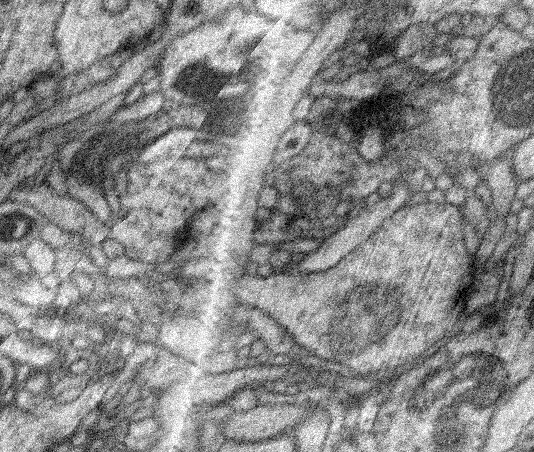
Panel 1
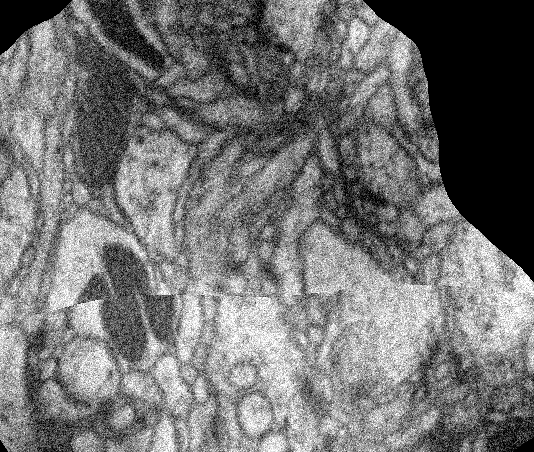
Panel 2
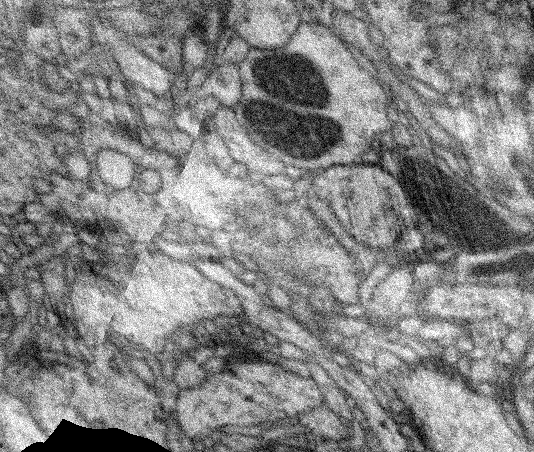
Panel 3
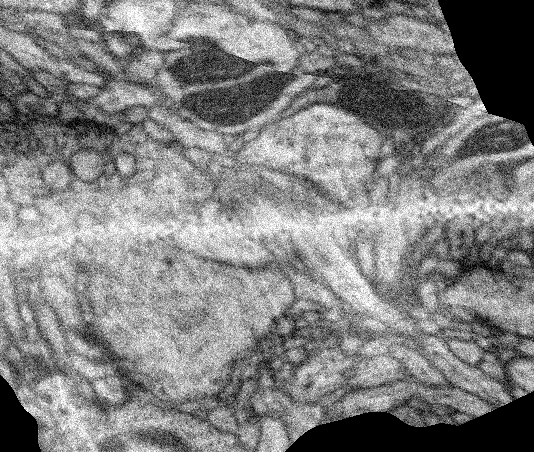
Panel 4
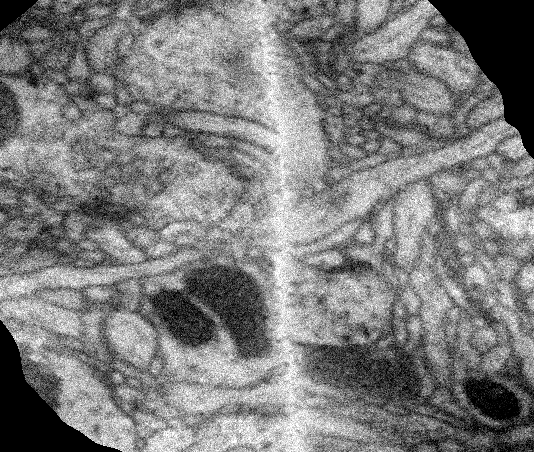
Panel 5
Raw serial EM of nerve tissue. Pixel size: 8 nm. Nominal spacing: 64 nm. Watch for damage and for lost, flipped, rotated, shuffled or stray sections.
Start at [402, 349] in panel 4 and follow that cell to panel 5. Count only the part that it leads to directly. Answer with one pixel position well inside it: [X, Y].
[485, 112]

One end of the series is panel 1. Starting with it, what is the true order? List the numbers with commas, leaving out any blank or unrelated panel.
1, 5, 4, 2, 3

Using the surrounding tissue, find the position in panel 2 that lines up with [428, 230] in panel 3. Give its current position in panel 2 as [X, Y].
[139, 121]

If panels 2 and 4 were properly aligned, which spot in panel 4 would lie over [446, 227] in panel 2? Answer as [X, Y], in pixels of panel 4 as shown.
[253, 437]

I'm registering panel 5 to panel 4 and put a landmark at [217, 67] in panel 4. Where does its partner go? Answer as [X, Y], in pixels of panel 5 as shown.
[186, 320]

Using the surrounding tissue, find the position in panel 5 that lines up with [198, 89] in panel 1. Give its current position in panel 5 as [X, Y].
[260, 336]

